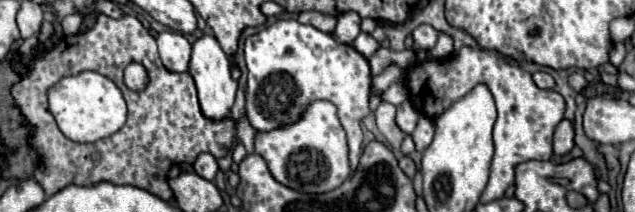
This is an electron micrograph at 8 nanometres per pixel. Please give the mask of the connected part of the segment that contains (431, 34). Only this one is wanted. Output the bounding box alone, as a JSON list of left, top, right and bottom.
[414,24,438,50]

